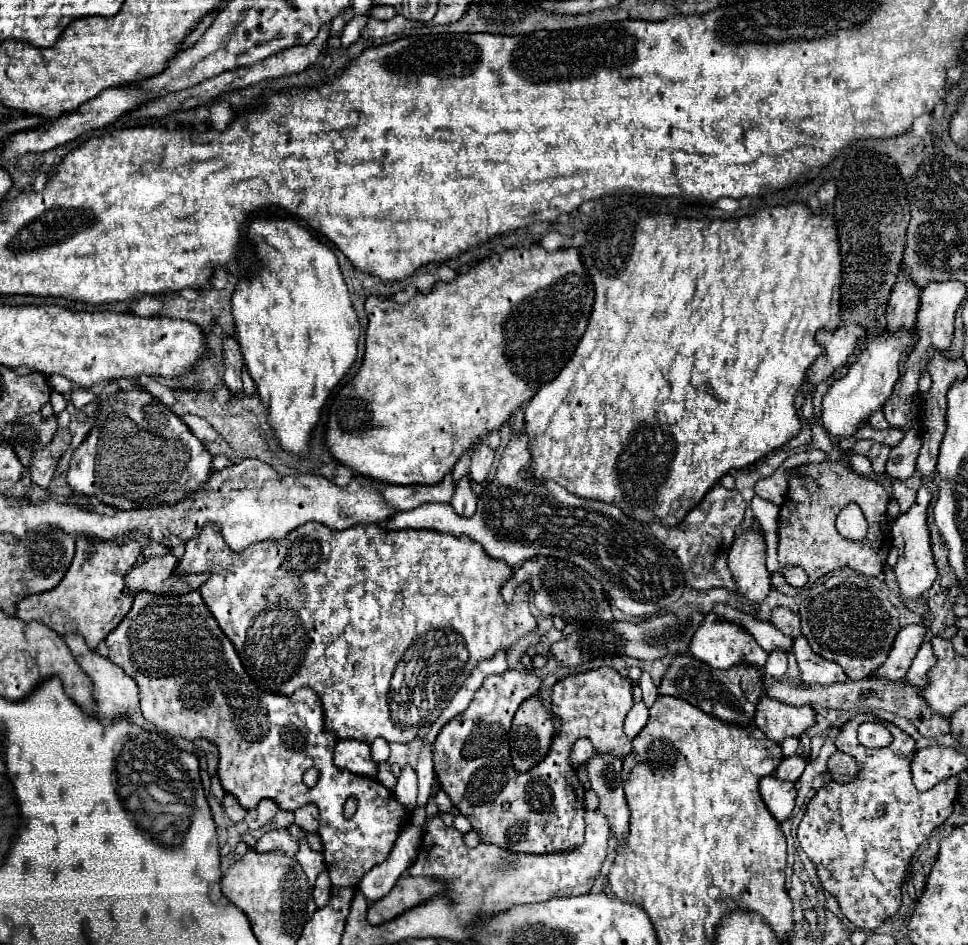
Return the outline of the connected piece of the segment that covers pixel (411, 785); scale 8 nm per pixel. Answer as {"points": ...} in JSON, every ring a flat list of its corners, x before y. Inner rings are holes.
{"points":[[407,766,401,770,401,776,393,792,397,802,407,810,407,814,411,814,411,810,417,806,417,774,413,768]]}

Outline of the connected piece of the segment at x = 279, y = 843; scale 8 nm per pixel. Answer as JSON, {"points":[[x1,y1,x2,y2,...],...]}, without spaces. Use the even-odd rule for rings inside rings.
{"points":[[269,830,267,834,263,834,259,840,257,840,257,844,255,844,255,848,253,848,255,852,267,852,267,850,281,850,281,852,285,852,285,854,289,854,289,856,295,856,297,854,297,850,299,850,299,844,297,844,297,840,287,832,287,830]]}

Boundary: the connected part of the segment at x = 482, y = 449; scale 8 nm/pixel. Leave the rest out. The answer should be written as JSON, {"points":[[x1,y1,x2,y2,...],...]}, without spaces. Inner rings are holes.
{"points":[[475,444,473,446,475,452,473,452,473,458,471,458,471,478,477,482,477,484,483,484,485,478,487,478,487,472,493,464,493,458,495,458,495,450,491,450,489,446,485,444]]}

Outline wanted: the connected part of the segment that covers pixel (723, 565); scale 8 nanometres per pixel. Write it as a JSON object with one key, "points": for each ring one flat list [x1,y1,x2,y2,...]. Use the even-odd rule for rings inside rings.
{"points":[[715,484,709,490,709,494,705,494,701,504,695,506,679,526,665,528,657,520,653,520,649,526,651,526,651,532,655,534,655,538,659,538,667,548,671,548,677,554,677,558,681,560,685,582,691,588,707,590,713,586,721,586,721,588,727,588,733,592,735,580,731,578,731,572,727,568,727,550,733,542,735,528,743,520,745,508,747,508,747,504,737,490,729,490,721,484]]}

